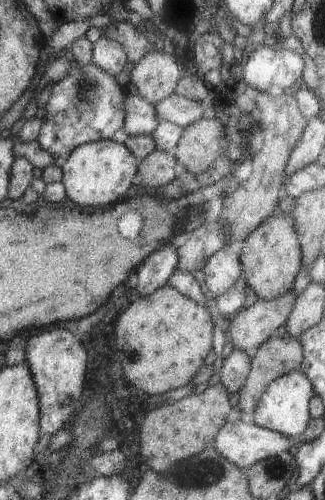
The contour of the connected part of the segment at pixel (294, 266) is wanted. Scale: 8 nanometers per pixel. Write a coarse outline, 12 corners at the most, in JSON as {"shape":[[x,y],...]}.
{"shape":[[290,214],[244,240],[240,265],[258,299],[292,290],[302,252]]}

